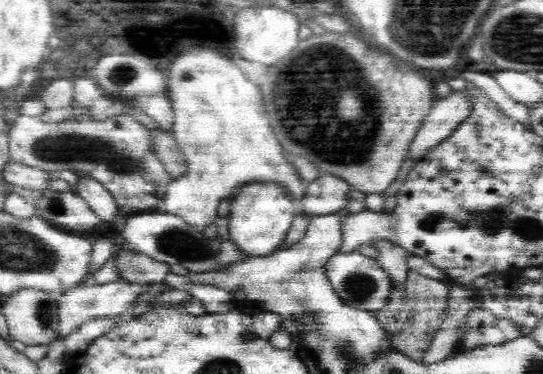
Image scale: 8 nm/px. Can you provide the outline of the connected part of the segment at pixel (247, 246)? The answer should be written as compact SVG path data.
M252 182L240 187L230 207L230 240L250 257L269 256L280 249L293 219L303 213L301 202L288 192L288 188L274 182Z

